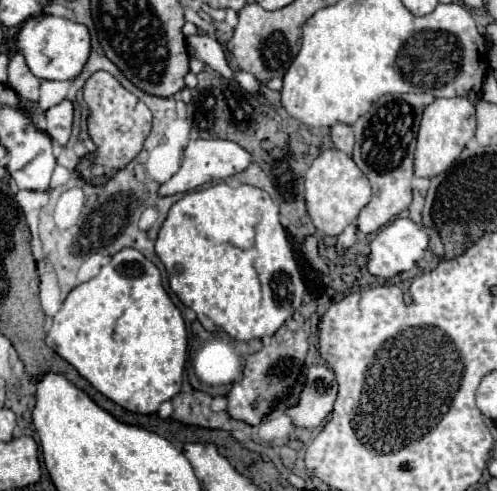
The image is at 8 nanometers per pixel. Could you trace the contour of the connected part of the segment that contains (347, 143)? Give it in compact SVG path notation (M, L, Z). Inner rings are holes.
M333 124L331 126L331 140L335 144L335 148L351 154L353 150L353 130L347 124Z

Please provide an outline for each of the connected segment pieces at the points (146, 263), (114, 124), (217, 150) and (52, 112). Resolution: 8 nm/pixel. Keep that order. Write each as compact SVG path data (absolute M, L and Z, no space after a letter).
M121 248L95 278L75 286L67 294L61 310L53 316L47 344L71 362L101 394L129 412L157 412L159 404L179 394L183 384L183 368L187 360L187 330L183 316L165 292L159 268L135 248Z
M95 72L85 88L83 88L85 102L91 110L89 114L89 136L97 144L95 154L85 156L79 164L79 172L91 182L101 184L109 176L113 176L115 168L123 168L127 162L131 162L139 150L143 148L143 140L151 132L151 112L149 108L129 90L121 86L117 78L113 78L109 72Z
M191 140L185 148L185 154L183 154L183 164L179 168L179 172L161 186L159 194L167 196L167 194L175 194L175 192L189 192L189 190L195 190L207 182L215 182L215 180L225 180L229 176L235 176L239 172L243 172L249 164L253 162L251 154L241 148L237 142L231 142L231 140Z
M63 100L61 104L49 108L45 112L47 118L47 134L57 140L61 146L67 144L71 136L71 124L73 124L73 104L71 100Z

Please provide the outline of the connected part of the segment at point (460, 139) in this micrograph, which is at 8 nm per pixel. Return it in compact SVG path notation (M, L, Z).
M435 98L423 112L417 132L415 174L433 178L445 172L461 154L465 144L475 136L475 106L467 98Z

